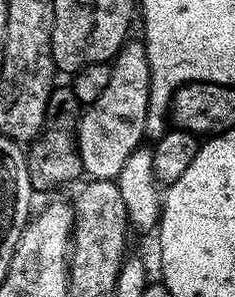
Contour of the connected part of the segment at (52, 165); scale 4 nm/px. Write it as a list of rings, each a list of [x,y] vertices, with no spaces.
[[[53,87],[48,99],[44,128],[39,136],[31,141],[26,152],[30,182],[37,193],[44,192],[47,188],[56,188],[59,184],[68,184],[71,180],[78,179],[84,172],[80,151],[76,145],[76,132],[80,129],[82,106],[77,102],[71,87],[60,87]]]

